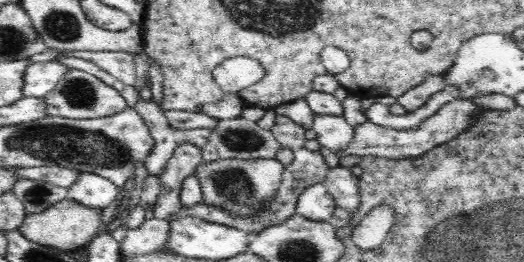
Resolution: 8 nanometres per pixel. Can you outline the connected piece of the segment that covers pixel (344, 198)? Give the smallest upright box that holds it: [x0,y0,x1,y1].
[323,168,361,214]

